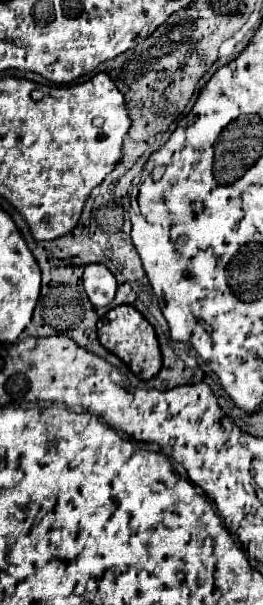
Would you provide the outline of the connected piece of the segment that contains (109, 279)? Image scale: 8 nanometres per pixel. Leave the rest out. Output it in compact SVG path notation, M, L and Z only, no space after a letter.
M88 264L84 268L84 290L96 308L108 306L116 294L116 278L104 264Z

